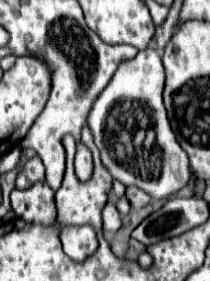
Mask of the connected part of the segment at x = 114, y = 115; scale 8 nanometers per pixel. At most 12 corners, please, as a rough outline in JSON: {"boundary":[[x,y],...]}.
{"boundary":[[161,55],[119,65],[87,119],[101,163],[155,199],[191,173]]}

